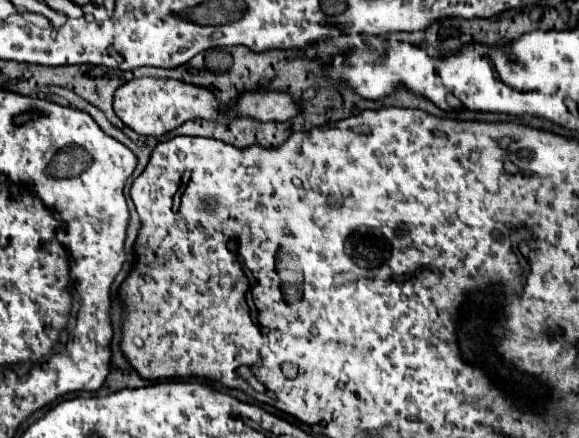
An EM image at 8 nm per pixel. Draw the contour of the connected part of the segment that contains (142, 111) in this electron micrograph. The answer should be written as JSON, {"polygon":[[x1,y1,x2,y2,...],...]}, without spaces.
{"polygon":[[132,79,124,83,114,95,114,111,116,115,136,133,140,135,164,135,184,121,202,117,202,119,218,119,218,101,208,93,208,89,200,89,196,85,188,85,176,79]]}

